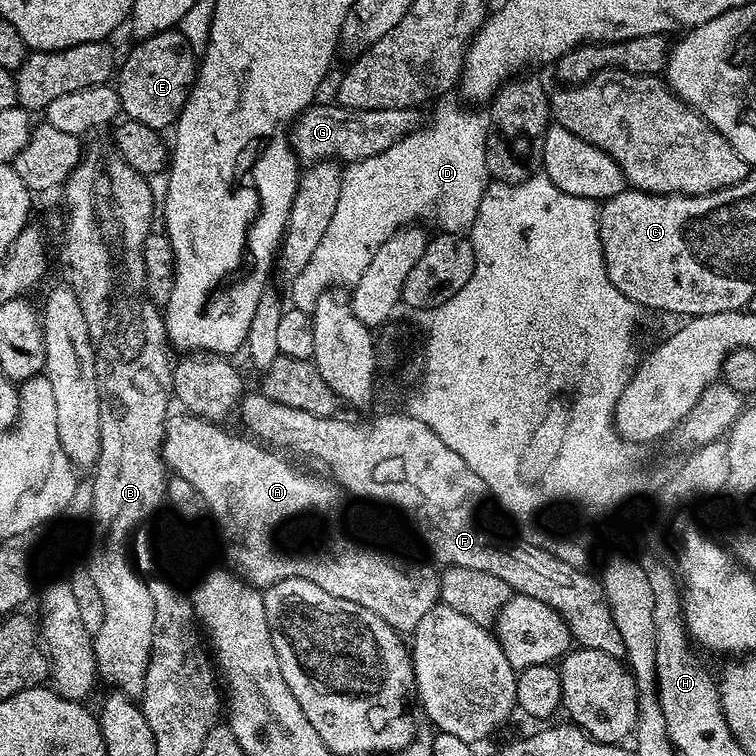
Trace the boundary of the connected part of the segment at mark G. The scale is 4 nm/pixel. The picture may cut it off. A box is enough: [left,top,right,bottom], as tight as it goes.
[289,103,421,167]

